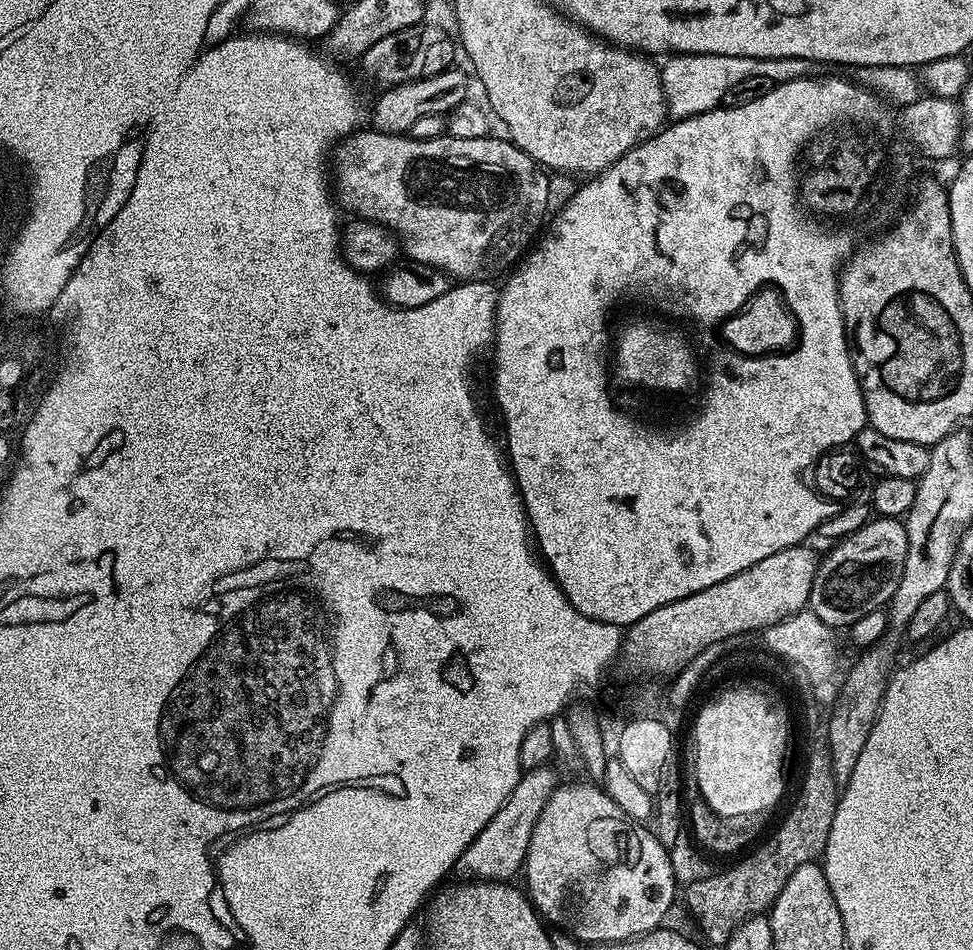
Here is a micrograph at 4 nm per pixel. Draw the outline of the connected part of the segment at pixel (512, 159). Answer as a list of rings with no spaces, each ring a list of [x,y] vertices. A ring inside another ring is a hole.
[[[358,130],[354,132],[348,140],[339,145],[338,153],[340,152],[340,157],[337,160],[335,157],[334,160],[334,180],[335,183],[336,180],[340,183],[340,192],[338,188],[339,199],[341,196],[344,199],[345,206],[350,211],[356,212],[352,214],[355,214],[359,219],[372,220],[376,224],[386,226],[389,230],[395,232],[397,237],[403,238],[402,248],[406,256],[409,256],[409,261],[425,264],[426,266],[434,266],[460,282],[470,280],[491,281],[493,278],[496,278],[492,276],[498,275],[499,272],[505,271],[504,273],[507,273],[525,255],[526,249],[533,243],[537,233],[541,231],[542,225],[545,223],[544,211],[548,208],[547,178],[549,179],[549,177],[543,171],[538,170],[536,161],[531,160],[511,140],[507,138],[499,140],[496,134],[489,134],[480,138],[470,138],[469,140],[466,138],[456,138],[449,134],[440,135],[432,140],[415,140],[408,134],[393,134],[375,130],[364,131]]]

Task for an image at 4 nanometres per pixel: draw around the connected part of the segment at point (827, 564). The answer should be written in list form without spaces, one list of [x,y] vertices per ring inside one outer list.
[[[873,518],[862,525],[857,532],[852,532],[843,540],[833,543],[828,553],[823,553],[817,563],[814,574],[814,586],[808,599],[810,610],[822,622],[826,622],[833,629],[847,629],[862,614],[870,614],[870,610],[884,608],[891,601],[894,590],[898,590],[898,582],[904,577],[906,566],[906,550],[908,539],[903,523],[896,518]]]

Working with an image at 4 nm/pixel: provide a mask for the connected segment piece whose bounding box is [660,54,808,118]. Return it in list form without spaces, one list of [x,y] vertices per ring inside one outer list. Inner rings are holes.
[[[672,54],[660,68],[660,77],[664,83],[664,97],[668,103],[668,114],[672,118],[697,116],[709,112],[711,108],[719,108],[724,104],[724,95],[738,82],[745,78],[757,76],[773,82],[785,84],[796,80],[796,72],[808,75],[800,58],[742,58],[741,56],[727,56],[726,54]]]

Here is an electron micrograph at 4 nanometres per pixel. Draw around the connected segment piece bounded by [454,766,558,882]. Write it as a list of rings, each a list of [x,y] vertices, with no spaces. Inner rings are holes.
[[[552,766],[531,768],[521,775],[518,786],[510,790],[510,798],[502,802],[498,814],[486,822],[486,826],[476,835],[474,842],[466,846],[464,853],[456,860],[455,875],[460,875],[464,882],[508,882],[512,875],[524,867],[524,859],[530,846],[530,834],[538,826],[538,817],[546,810],[550,794],[558,787],[557,769]]]

